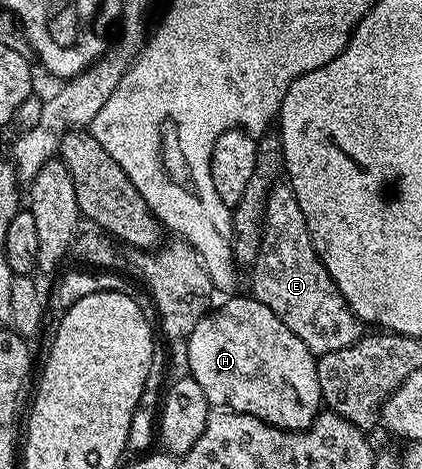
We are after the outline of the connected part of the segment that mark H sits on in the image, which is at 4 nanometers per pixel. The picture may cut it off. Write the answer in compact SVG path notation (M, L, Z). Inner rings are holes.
M253 296L230 298L219 310L211 309L185 341L189 377L204 388L211 407L251 414L281 430L307 430L323 409L318 358Z

